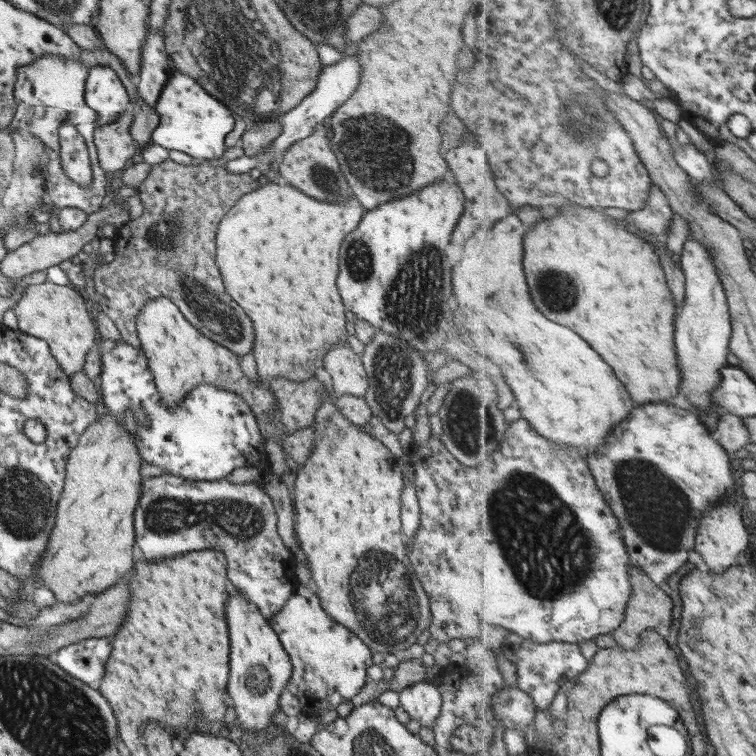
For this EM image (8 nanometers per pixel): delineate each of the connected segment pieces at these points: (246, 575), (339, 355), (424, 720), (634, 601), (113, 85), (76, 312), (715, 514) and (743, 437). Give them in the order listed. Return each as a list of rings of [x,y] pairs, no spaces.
[[[165,473],[142,479],[139,491],[139,502],[133,510],[133,531],[135,546],[141,550],[145,560],[157,562],[183,552],[217,550],[227,561],[229,586],[236,589],[239,596],[253,602],[267,621],[281,610],[299,585],[292,554],[277,535],[277,516],[262,486],[257,486],[253,481],[232,484],[226,477],[212,481],[191,481]]]
[[[348,343],[331,346],[323,357],[322,368],[331,378],[334,398],[348,395],[364,399],[369,386],[367,373]]]
[[[419,681],[398,692],[398,701],[411,720],[430,728],[441,708],[441,693],[431,682]]]
[[[631,566],[634,593],[627,604],[622,625],[613,632],[614,640],[625,648],[637,648],[645,630],[655,630],[661,624],[673,624],[673,600],[665,594],[644,570]]]
[[[103,65],[88,68],[84,101],[97,113],[97,124],[106,125],[128,115],[129,98],[115,72]]]
[[[46,281],[43,284],[23,285],[20,293],[16,306],[12,308],[18,330],[46,342],[51,356],[66,375],[81,372],[85,354],[93,349],[97,335],[89,304],[73,288]]]
[[[736,500],[721,502],[721,504],[714,506],[709,513],[703,514],[696,534],[695,550],[715,574],[723,574],[731,566],[735,566],[737,560],[741,560],[739,556],[741,556],[741,552],[745,552],[747,544],[749,544],[749,534],[747,534],[747,528],[743,524]]]
[[[726,413],[718,419],[717,428],[712,433],[728,452],[739,452],[751,443],[751,431],[743,417]]]

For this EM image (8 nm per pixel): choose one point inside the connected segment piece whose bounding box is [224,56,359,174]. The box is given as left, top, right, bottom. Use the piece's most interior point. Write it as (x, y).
(335, 82)

